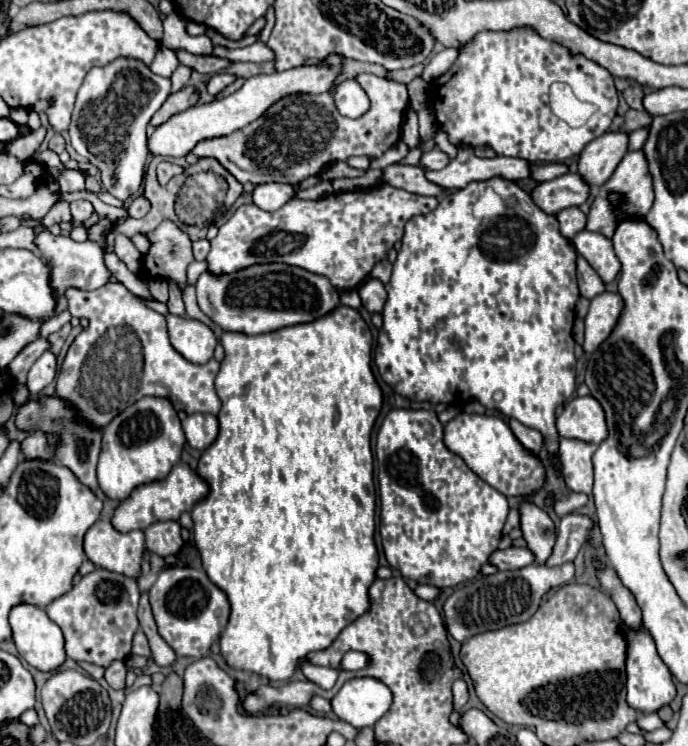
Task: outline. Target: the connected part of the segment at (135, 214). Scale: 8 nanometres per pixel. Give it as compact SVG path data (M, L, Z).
M140 196L140 198L136 198L136 200L130 204L128 214L130 214L132 218L142 218L142 216L148 212L148 208L150 208L150 204L144 202L144 196Z

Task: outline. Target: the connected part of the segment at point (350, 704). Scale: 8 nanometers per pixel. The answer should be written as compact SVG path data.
M352 678L332 698L334 714L356 728L374 726L390 704L392 692L376 678Z

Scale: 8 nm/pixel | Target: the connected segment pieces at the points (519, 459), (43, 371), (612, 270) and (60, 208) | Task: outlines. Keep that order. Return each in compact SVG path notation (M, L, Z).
M458 414L444 426L444 444L450 452L460 456L472 472L484 482L506 496L530 496L544 484L544 466L516 440L508 424L498 416L480 414Z
M46 350L28 372L28 380L26 380L28 392L40 394L54 380L54 376L56 376L56 356L50 350Z
M582 230L574 236L574 248L578 254L582 254L588 260L588 264L598 272L604 284L612 282L618 276L620 262L614 254L612 242L606 236L600 236L598 232Z
M58 202L52 206L52 210L42 218L42 228L50 228L54 224L60 222L68 222L72 224L72 214L70 214L70 206L66 202Z

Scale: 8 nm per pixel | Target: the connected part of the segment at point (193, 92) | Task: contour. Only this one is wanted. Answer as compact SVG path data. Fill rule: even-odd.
M186 86L186 88L182 88L180 92L170 94L168 100L164 102L164 106L154 114L154 118L150 120L150 124L152 124L152 126L164 124L170 116L174 116L174 114L178 114L178 112L184 112L184 110L196 106L198 98L200 98L200 94L198 94L198 90L196 90L194 86Z

